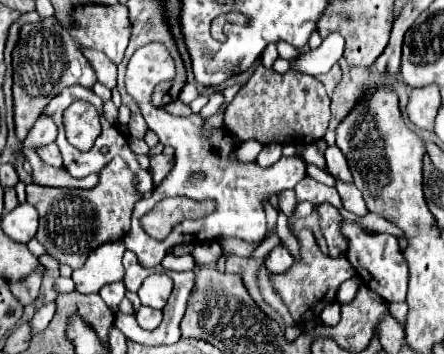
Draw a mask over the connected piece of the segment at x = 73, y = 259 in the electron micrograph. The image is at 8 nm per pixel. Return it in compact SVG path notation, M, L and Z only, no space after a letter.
M115 157L109 165L101 169L101 179L95 189L55 189L55 187L43 187L43 185L27 185L27 203L31 203L39 211L39 233L37 239L41 245L45 245L47 253L55 257L57 261L69 265L71 269L83 267L83 261L95 245L103 245L103 241L111 241L111 237L123 237L131 223L131 211L133 203L141 199L141 195L133 187L133 173L125 163L121 163L121 157Z

